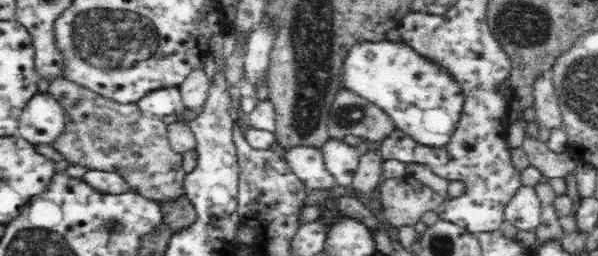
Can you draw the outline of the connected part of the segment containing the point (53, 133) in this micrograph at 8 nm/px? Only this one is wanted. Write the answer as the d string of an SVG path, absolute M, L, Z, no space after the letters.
M36 93L20 116L17 135L33 145L58 143L67 126L67 111L50 93Z

